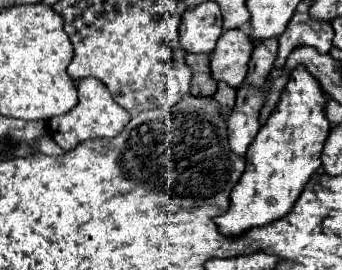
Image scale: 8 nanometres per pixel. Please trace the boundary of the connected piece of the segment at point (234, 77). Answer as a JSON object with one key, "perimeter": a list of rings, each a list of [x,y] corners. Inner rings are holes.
{"perimeter":[[[240,29],[224,31],[216,43],[216,49],[210,55],[212,79],[224,81],[230,87],[238,89],[248,73],[250,53],[252,43],[248,43],[248,35],[244,31]]]}

